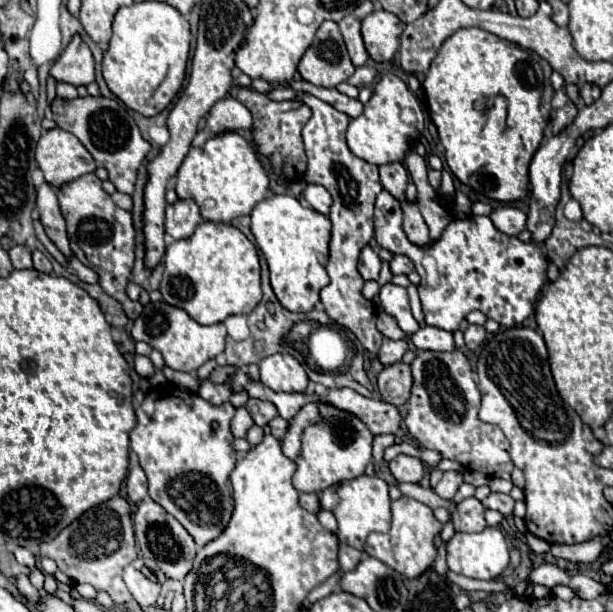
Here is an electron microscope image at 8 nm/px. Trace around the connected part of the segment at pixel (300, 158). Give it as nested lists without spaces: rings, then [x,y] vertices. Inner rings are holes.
[[[241,88],[237,100],[251,112],[253,126],[251,126],[251,144],[255,146],[257,154],[265,156],[273,168],[273,172],[283,180],[291,182],[299,178],[307,168],[307,156],[303,148],[301,130],[311,118],[311,110],[301,102],[273,102],[265,94],[259,94],[253,88]]]

